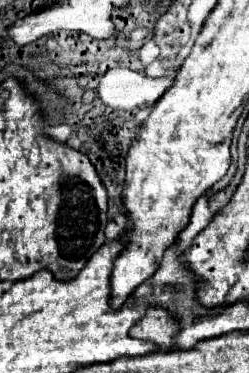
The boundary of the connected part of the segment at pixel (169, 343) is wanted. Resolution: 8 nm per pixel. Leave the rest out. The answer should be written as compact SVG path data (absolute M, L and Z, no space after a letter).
M147 308L143 320L131 328L131 336L153 342L157 350L173 350L175 348L175 332L179 330L179 320L175 320L173 312L167 312L163 308Z

